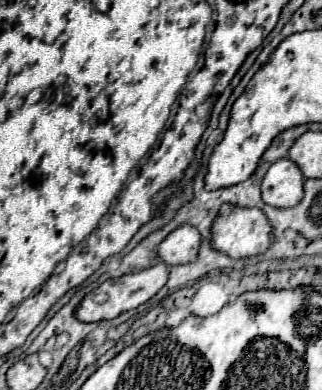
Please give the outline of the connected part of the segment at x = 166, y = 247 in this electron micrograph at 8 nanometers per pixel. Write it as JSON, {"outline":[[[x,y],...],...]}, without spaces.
{"outline":[[[182,224],[176,230],[172,230],[158,246],[156,254],[162,262],[174,266],[174,264],[186,264],[196,260],[200,244],[200,234],[194,226]]]}

